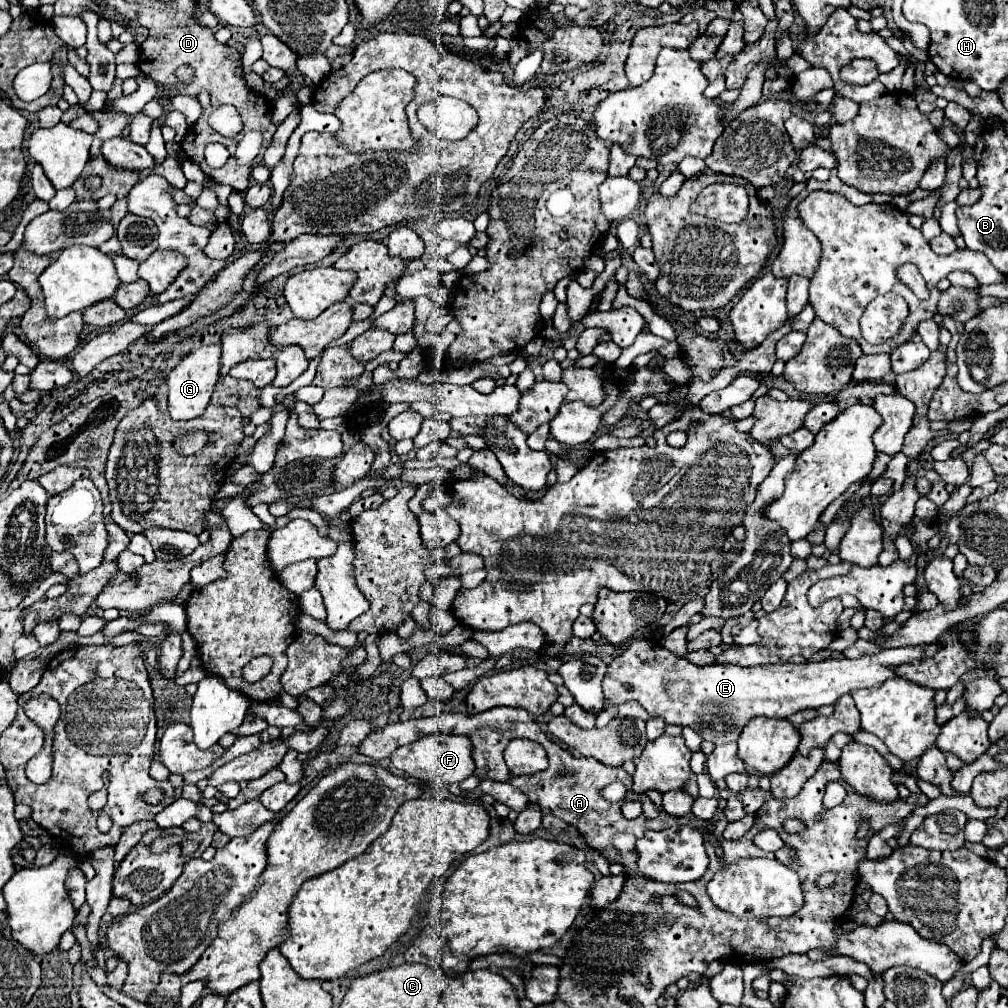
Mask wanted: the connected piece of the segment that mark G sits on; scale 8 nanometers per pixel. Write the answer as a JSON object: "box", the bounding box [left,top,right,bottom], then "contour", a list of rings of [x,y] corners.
{"box":[168,344,220,420],"contour":[[[220,344],[200,346],[192,354],[188,354],[170,374],[168,374],[168,412],[172,420],[192,420],[204,414],[210,396],[214,392],[214,386],[218,382],[218,370],[220,370]]]}

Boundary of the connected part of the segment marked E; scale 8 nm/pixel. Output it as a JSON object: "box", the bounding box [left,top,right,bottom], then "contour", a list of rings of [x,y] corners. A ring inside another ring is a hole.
{"box":[604,640,936,744],"contour":[[[632,640],[622,656],[608,664],[604,676],[604,698],[612,704],[622,704],[628,700],[640,702],[650,716],[664,718],[666,724],[690,726],[700,734],[702,740],[714,744],[738,742],[742,728],[756,716],[766,718],[788,718],[794,712],[818,708],[824,704],[834,704],[842,694],[856,688],[874,688],[894,678],[894,668],[902,662],[924,660],[936,654],[934,644],[928,646],[904,646],[892,650],[880,650],[872,656],[862,656],[856,660],[822,660],[806,664],[770,664],[770,666],[734,666],[734,664],[708,664],[696,666],[686,658],[678,658],[674,652],[666,650],[658,642]],[[672,682],[686,682],[686,692],[682,698],[670,694]]]}

